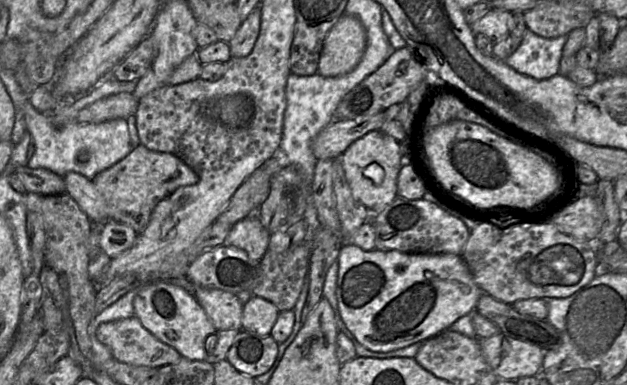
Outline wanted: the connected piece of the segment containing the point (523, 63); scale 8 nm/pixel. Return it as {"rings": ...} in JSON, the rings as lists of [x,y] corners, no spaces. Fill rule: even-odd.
{"rings":[[[527,28],[518,49],[503,61],[520,74],[536,80],[549,79],[559,74],[567,39],[567,35],[543,38]]]}

